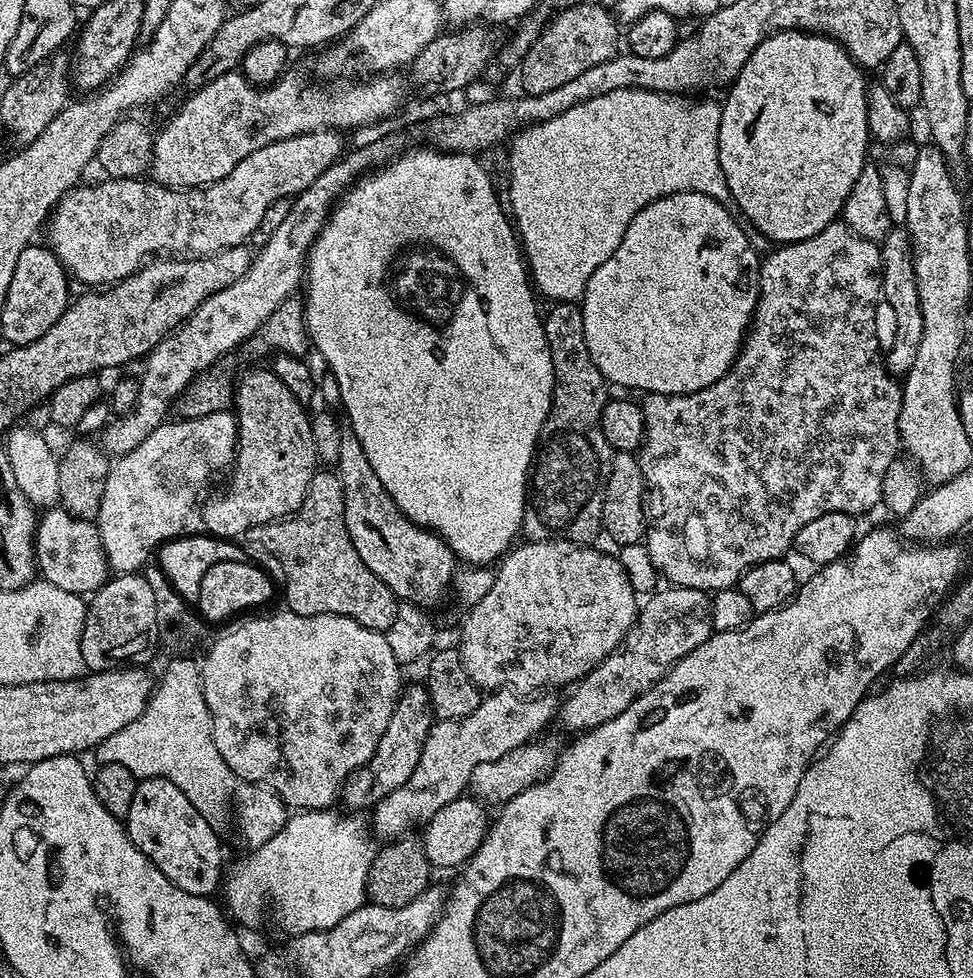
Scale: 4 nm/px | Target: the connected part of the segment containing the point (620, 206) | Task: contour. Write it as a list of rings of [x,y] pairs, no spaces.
[[[638,88],[611,90],[578,106],[570,106],[570,110],[566,110],[566,114],[558,114],[558,118],[529,124],[511,137],[512,149],[508,152],[507,203],[510,205],[510,216],[520,238],[531,283],[541,297],[549,296],[549,301],[552,302],[583,301],[586,282],[590,282],[590,274],[594,274],[594,270],[598,270],[598,266],[602,266],[602,262],[606,262],[606,258],[610,258],[610,254],[618,250],[618,242],[622,242],[630,222],[634,222],[640,211],[658,198],[673,196],[679,192],[697,192],[723,204],[731,216],[740,216],[740,207],[730,194],[730,186],[726,186],[726,174],[722,174],[722,162],[718,158],[718,126],[722,122],[722,107],[719,103],[711,104],[708,100],[702,101],[701,104],[687,104],[684,100],[687,99],[677,98],[666,92],[651,92]]]

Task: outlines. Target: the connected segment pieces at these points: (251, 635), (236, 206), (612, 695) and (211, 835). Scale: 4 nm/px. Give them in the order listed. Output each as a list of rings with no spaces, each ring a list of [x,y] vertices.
[[[281,610],[276,612],[273,616],[256,616],[260,614],[252,614],[247,618],[236,618],[227,625],[228,628],[216,641],[212,644],[212,649],[208,652],[208,657],[205,658],[204,664],[202,660],[202,667],[200,668],[200,685],[204,691],[204,697],[206,698],[206,706],[210,710],[209,718],[212,720],[212,737],[214,738],[214,746],[218,746],[218,754],[222,754],[222,758],[226,762],[226,766],[230,766],[230,770],[234,770],[234,774],[238,778],[248,781],[250,784],[259,784],[261,786],[267,786],[284,801],[285,805],[292,810],[328,810],[333,807],[332,804],[337,803],[338,797],[341,795],[344,783],[348,780],[354,770],[358,770],[364,763],[372,757],[374,750],[378,746],[378,742],[382,738],[382,734],[386,734],[386,726],[390,722],[390,714],[394,710],[396,705],[396,699],[399,698],[402,691],[402,683],[400,684],[400,671],[402,671],[402,665],[394,658],[394,653],[390,651],[390,642],[387,635],[382,632],[375,632],[372,628],[362,626],[358,621],[352,620],[348,616],[299,616],[293,612],[287,610]]]
[[[323,128],[310,134],[270,142],[270,146],[254,150],[254,154],[246,154],[246,158],[242,158],[242,162],[238,162],[238,166],[234,166],[226,178],[205,184],[203,188],[167,188],[148,178],[104,178],[101,184],[81,183],[69,190],[52,209],[46,224],[47,247],[64,265],[69,277],[76,279],[77,276],[82,283],[88,284],[84,286],[116,284],[139,272],[145,261],[157,254],[187,254],[199,258],[215,256],[225,248],[239,248],[279,200],[287,201],[299,196],[306,186],[310,186],[310,182],[314,182],[314,178],[318,178],[318,174],[322,174],[322,170],[340,159],[345,151],[340,136],[339,131]]]
[[[664,586],[661,592],[654,593],[645,604],[643,601],[635,624],[624,637],[624,643],[615,652],[611,652],[597,668],[590,670],[581,680],[577,680],[571,689],[572,696],[562,700],[558,708],[558,724],[560,720],[562,727],[569,728],[572,734],[580,734],[587,729],[610,722],[610,718],[618,718],[618,714],[622,714],[622,710],[626,710],[630,702],[634,702],[642,693],[655,686],[682,657],[702,646],[702,642],[706,642],[708,637],[713,635],[710,622],[711,605],[709,593],[675,586]]]
[[[141,780],[137,783],[134,802],[126,818],[128,837],[182,890],[195,896],[213,895],[212,891],[222,884],[224,852],[220,849],[220,840],[216,837],[217,829],[194,810],[194,802],[178,790],[169,780]]]

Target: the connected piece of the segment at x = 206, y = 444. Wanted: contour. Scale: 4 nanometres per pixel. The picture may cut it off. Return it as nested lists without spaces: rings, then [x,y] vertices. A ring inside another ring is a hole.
[[[231,411],[215,412],[209,416],[199,416],[193,420],[186,420],[183,418],[173,419],[171,422],[165,422],[157,426],[154,430],[154,434],[150,434],[150,438],[146,438],[146,442],[141,442],[140,445],[134,446],[134,450],[130,450],[130,454],[125,456],[115,457],[111,461],[108,469],[108,477],[106,478],[106,490],[102,490],[102,506],[98,510],[98,514],[95,518],[95,525],[100,532],[102,538],[102,546],[104,552],[108,556],[108,567],[113,573],[116,574],[136,574],[141,571],[149,563],[148,560],[153,559],[154,553],[159,549],[161,544],[165,544],[167,540],[175,540],[177,536],[181,535],[185,531],[184,528],[188,524],[188,515],[193,512],[197,507],[198,501],[201,499],[200,491],[204,488],[204,483],[211,478],[215,472],[220,472],[229,467],[235,461],[236,458],[236,418]]]

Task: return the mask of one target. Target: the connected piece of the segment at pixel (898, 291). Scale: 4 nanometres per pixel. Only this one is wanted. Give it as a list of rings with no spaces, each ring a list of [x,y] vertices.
[[[896,226],[889,231],[880,244],[880,282],[882,300],[892,311],[892,341],[887,341],[883,353],[884,366],[891,376],[903,378],[907,376],[910,366],[918,355],[918,342],[922,342],[922,312],[918,302],[918,288],[914,278],[914,262],[912,261],[912,240],[903,227]]]

